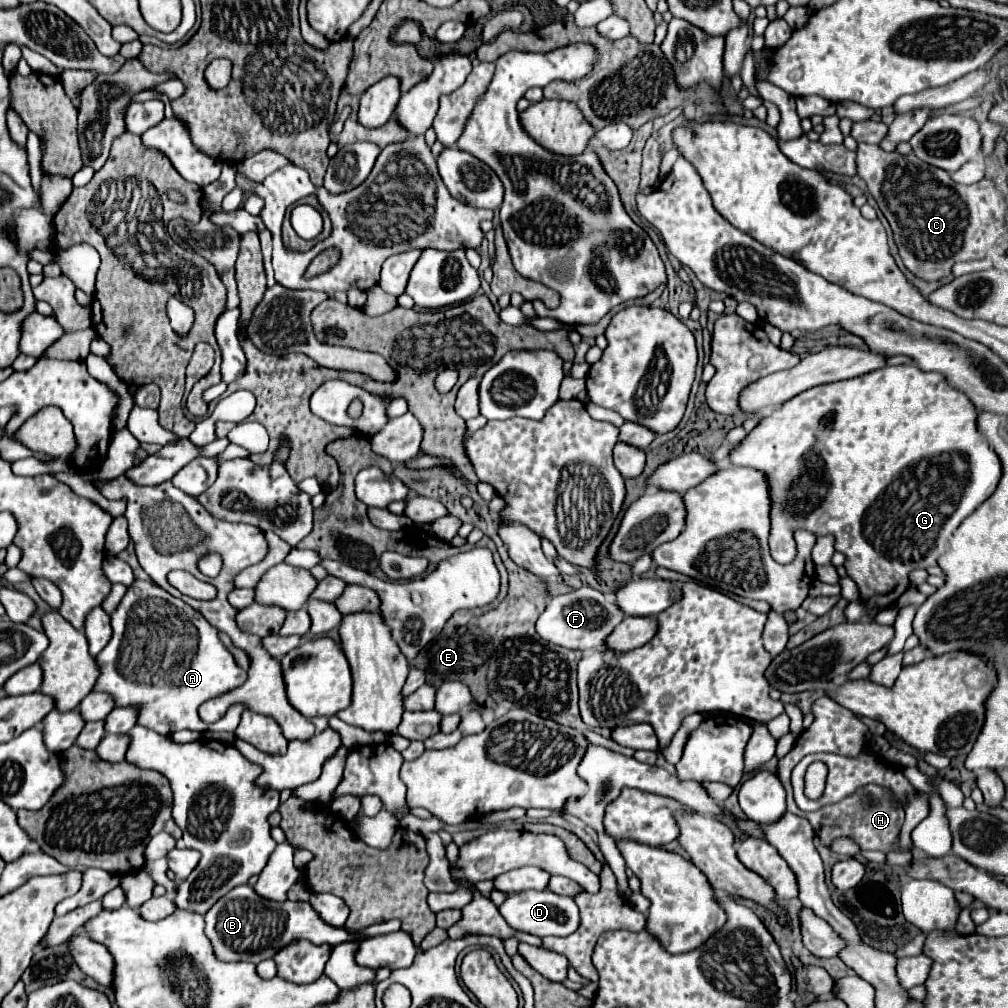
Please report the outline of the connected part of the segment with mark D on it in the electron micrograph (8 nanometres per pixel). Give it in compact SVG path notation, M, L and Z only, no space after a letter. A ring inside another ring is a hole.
M529 890L521 894L507 894L507 900L499 906L501 916L507 920L507 924L515 930L535 934L539 938L545 936L567 936L573 934L579 928L579 908L573 898L559 896L551 890Z

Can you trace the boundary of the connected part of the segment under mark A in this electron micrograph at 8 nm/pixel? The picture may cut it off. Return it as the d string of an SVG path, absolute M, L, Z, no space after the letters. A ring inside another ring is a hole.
M135 580L111 614L111 626L113 638L97 656L101 668L95 684L97 692L113 694L117 706L141 704L139 724L163 736L177 730L235 732L243 706L231 706L225 718L215 724L201 722L197 714L205 700L225 694L247 680L247 672L235 664L231 652L219 642L217 628L197 610L155 586L155 582Z

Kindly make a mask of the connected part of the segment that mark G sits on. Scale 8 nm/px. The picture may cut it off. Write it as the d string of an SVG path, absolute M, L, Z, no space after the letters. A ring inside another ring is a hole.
M907 364L907 366L885 366L881 370L851 378L851 380L841 380L841 382L833 382L833 384L821 384L815 388L809 388L807 392L791 398L789 402L785 402L779 410L775 410L771 416L763 418L759 422L759 426L749 432L749 436L741 442L739 448L735 448L735 452L731 452L731 462L735 466L751 466L757 470L763 470L767 474L767 478L771 480L771 536L769 536L769 546L771 546L771 556L775 562L779 564L789 564L795 558L795 540L793 538L793 530L797 528L807 528L817 536L825 536L825 534L833 534L835 536L835 550L847 556L845 568L847 574L855 580L855 584L861 590L861 600L871 608L871 618L881 610L887 608L891 604L897 602L897 598L907 590L907 576L911 570L915 568L929 568L929 566L937 566L937 558L945 552L949 538L953 536L955 528L971 514L975 512L975 508L979 504L983 504L997 488L999 480L1001 480L1001 460L999 456L989 448L987 440L983 440L979 428L977 428L977 408L973 406L973 402L961 392L955 390L947 378L943 378L939 372L923 372L919 370L915 364ZM803 454L807 454L809 464L813 464L815 470L819 470L821 460L815 454L819 454L819 458L823 458L823 466L827 466L827 478L831 478L831 486L827 486L825 482L817 482L817 486L811 488L811 494L791 494L791 490L795 486L807 486L807 482L811 482L811 478L815 478L815 474L807 474L807 470L803 470Z

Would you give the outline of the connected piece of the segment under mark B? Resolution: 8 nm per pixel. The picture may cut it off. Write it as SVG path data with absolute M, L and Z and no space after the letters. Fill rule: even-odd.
M247 884L237 886L235 890L227 892L205 914L205 934L211 940L215 954L227 962L241 960L241 962L251 962L251 964L259 964L261 960L273 958L273 954L277 954L277 950L281 950L289 942L299 940L299 938L307 938L313 944L337 946L337 944L349 942L349 940L355 942L359 938L397 932L399 926L401 926L399 920L387 920L387 922L373 924L359 932L347 932L345 928L327 926L327 922L323 922L319 918L319 914L315 914L315 910L309 902L289 902L289 900L287 902L271 902L271 900L257 896L255 890Z

